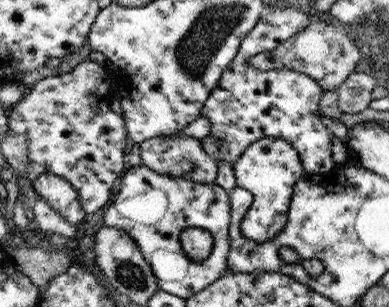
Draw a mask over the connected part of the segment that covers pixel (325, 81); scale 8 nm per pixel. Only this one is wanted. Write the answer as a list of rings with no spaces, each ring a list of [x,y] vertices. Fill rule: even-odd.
[[[313,19],[303,31],[296,33],[296,36],[290,37],[273,50],[255,55],[249,61],[252,67],[266,72],[278,68],[304,73],[312,77],[322,91],[331,91],[354,72],[361,59],[362,52],[347,30],[339,28],[332,22]]]

